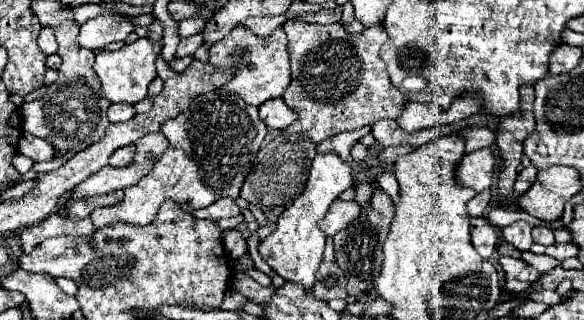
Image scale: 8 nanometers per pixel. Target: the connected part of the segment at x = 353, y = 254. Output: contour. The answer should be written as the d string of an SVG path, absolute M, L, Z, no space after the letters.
M375 189L369 205L361 211L361 215L343 231L337 233L335 241L335 255L337 255L337 265L345 273L347 279L347 293L353 295L359 303L371 303L377 299L375 291L375 279L381 269L383 261L383 241L389 233L389 225L395 215L395 205L389 199L389 195L383 189Z

